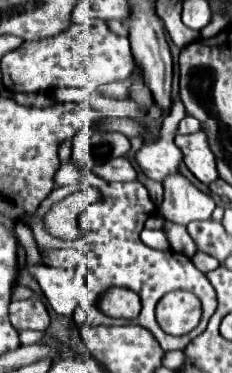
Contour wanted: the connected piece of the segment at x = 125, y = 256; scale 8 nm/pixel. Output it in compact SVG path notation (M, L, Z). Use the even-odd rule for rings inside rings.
M100 179L100 181L102 181L102 187L100 187L102 199L98 203L88 205L78 215L78 227L80 227L82 235L92 243L92 249L96 253L96 261L92 261L92 271L88 277L88 287L94 295L100 295L102 291L106 291L110 287L126 287L126 289L136 291L142 299L142 311L132 321L136 325L146 327L158 339L158 343L164 351L184 349L194 337L204 333L210 317L214 315L216 291L212 289L208 279L204 279L204 273L196 271L194 263L186 255L180 255L180 253L170 251L170 249L166 249L166 251L150 249L140 241L138 235L144 229L144 221L156 211L146 189L122 189L122 199L112 199L112 185L122 185L122 183L106 183L104 179ZM172 289L194 291L194 295L202 301L200 325L192 333L182 335L182 337L166 335L154 317L156 303Z

